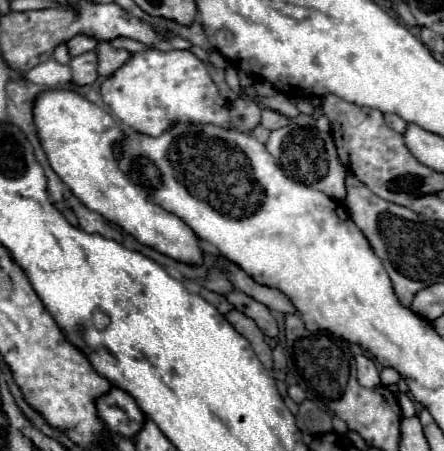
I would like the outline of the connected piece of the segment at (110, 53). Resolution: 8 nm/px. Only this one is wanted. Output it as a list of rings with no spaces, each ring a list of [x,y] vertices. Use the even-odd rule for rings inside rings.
[[[99,42],[95,52],[97,52],[97,72],[99,72],[99,76],[113,74],[129,58],[129,52],[117,50],[109,42]]]

